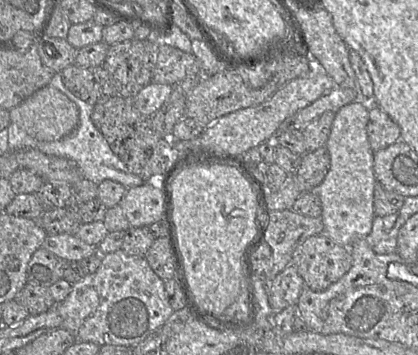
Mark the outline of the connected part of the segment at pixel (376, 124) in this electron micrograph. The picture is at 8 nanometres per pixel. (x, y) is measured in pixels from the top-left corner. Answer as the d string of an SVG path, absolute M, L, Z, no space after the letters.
M370 104L367 134L373 152L401 140L400 127L376 104Z

